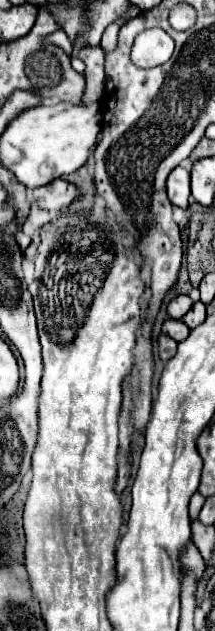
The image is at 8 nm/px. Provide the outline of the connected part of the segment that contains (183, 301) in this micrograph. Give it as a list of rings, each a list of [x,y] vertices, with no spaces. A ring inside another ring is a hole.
[[[179,295],[179,297],[175,297],[175,299],[169,303],[167,313],[169,313],[169,317],[173,317],[173,319],[181,319],[181,317],[189,311],[191,305],[193,305],[191,297],[187,297],[187,295]]]

